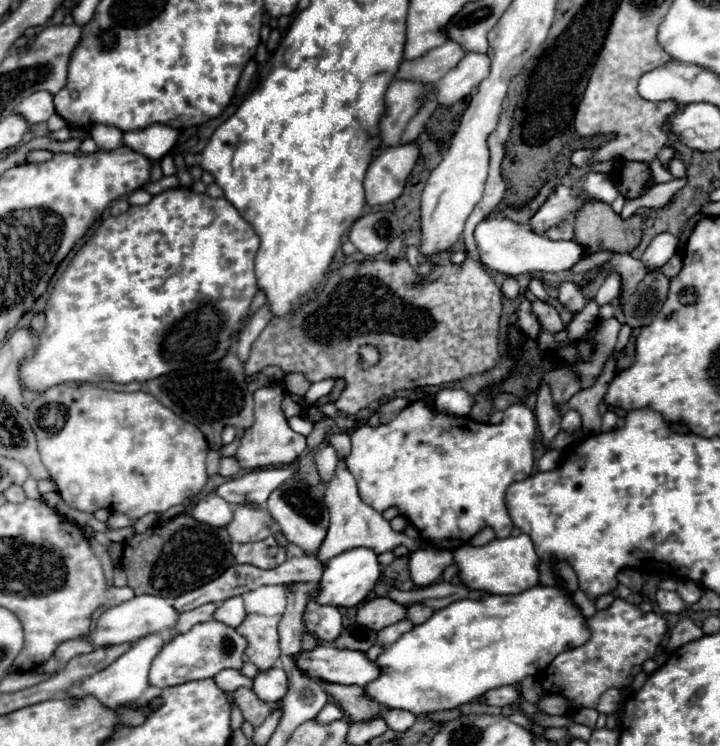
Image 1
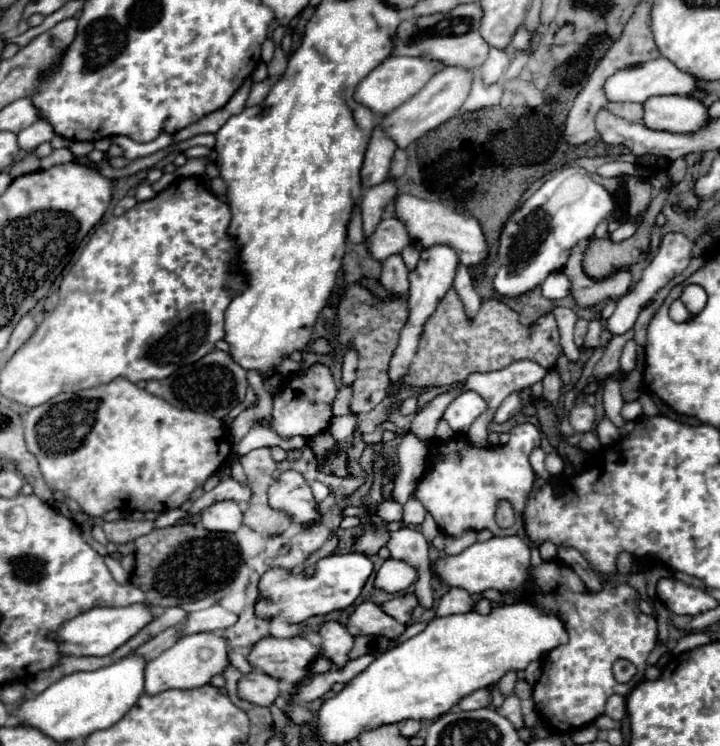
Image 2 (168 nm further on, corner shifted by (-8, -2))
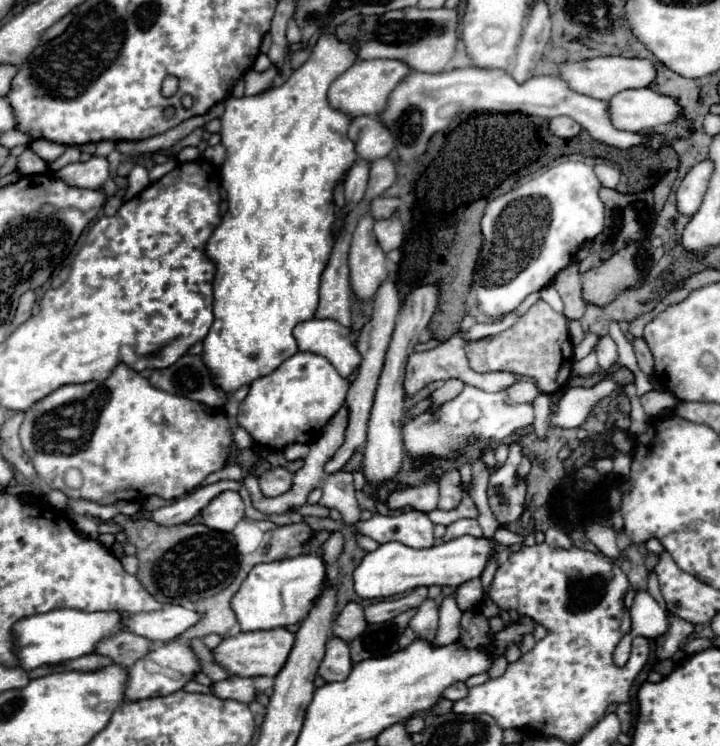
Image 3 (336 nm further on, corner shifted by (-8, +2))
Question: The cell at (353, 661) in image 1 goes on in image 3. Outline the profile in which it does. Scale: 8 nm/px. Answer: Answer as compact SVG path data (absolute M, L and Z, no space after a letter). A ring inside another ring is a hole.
M274 628L274 630L260 630L260 632L240 632L238 636L224 638L214 650L214 662L222 666L228 674L252 678L252 676L276 676L280 668L284 666L290 650L294 644L294 634L290 634L286 628Z

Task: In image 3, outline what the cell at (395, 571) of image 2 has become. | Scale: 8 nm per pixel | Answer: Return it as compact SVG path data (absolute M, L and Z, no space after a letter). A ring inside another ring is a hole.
M462 536L450 542L442 542L426 550L416 550L400 542L386 542L380 544L376 550L364 554L360 564L354 568L352 572L354 592L364 600L376 600L376 598L396 596L418 586L436 584L436 586L458 588L460 584L472 578L480 578L490 552L494 552L492 540L472 538L472 536Z

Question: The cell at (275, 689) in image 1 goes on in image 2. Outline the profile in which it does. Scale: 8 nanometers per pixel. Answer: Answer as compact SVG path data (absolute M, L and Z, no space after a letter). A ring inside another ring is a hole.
M250 672L246 676L242 676L240 684L238 684L238 692L240 698L258 704L258 706L270 706L274 704L274 700L278 698L278 680L264 674L264 672Z

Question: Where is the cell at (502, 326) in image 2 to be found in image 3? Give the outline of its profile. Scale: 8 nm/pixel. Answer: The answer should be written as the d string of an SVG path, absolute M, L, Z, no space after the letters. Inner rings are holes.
M538 300L520 322L512 328L496 334L488 342L474 342L466 348L472 370L476 372L514 372L520 376L534 378L538 390L544 394L554 394L566 386L572 372L572 344L568 336L566 318L554 312L546 302ZM566 334L566 336L564 336ZM564 338L566 338L566 364L564 364Z

